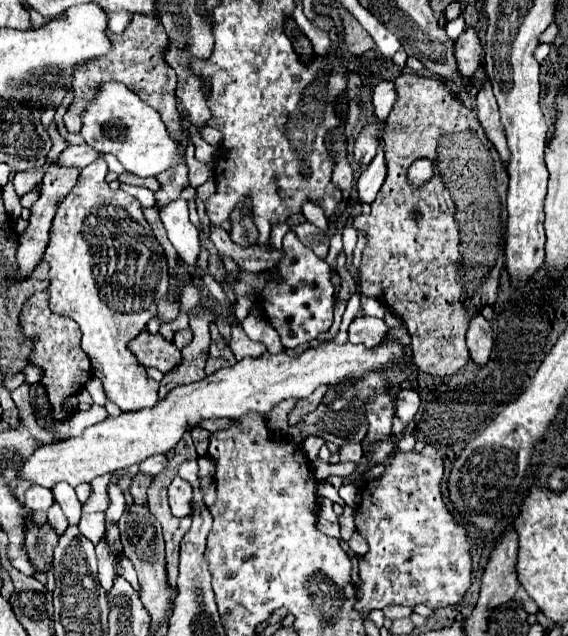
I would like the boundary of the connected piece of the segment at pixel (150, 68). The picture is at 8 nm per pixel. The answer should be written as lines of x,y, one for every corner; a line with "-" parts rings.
134,16
132,24
122,34
108,34
108,36
114,44
114,50
110,54
102,56
100,60
92,60
84,66
76,66
76,70
74,70
72,84
74,84
76,94
74,94
74,100
68,108
68,112
64,114
64,124
66,124
68,132
80,130
80,98
88,98
88,94
92,94
92,90
96,90
96,86
102,86
104,82
122,82
124,86
128,86
134,94
140,96
140,100
144,100
148,106
152,106
156,112
160,112
160,116
170,132
178,132
182,116
178,114
176,102
174,102
176,72
160,56
166,40
168,40
160,22
156,22
148,16

